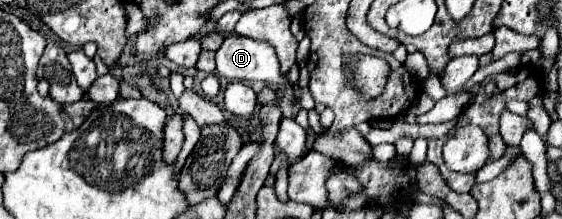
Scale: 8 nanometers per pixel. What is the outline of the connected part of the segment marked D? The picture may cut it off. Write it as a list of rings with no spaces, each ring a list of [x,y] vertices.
[[[229,34],[217,50],[217,74],[229,80],[263,80],[275,88],[287,82],[279,74],[279,62],[273,46],[263,40]]]

